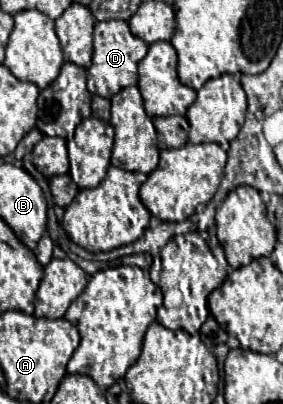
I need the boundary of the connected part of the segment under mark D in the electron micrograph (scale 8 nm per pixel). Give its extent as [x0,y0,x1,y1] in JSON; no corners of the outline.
[87,21,148,97]

